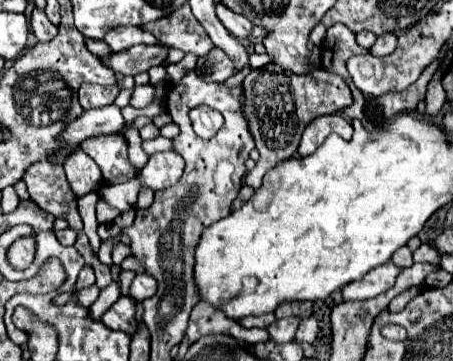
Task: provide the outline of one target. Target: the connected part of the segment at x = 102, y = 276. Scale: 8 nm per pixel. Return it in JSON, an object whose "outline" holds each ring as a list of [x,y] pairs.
{"outline":[[[89,254],[89,256],[85,256],[85,262],[95,270],[95,276],[97,276],[97,286],[99,288],[105,288],[107,284],[111,284],[113,282],[113,278],[111,278],[111,270],[109,270],[109,266],[105,266],[105,264],[101,264],[99,262],[99,258],[97,256],[93,256],[93,254]]]}

